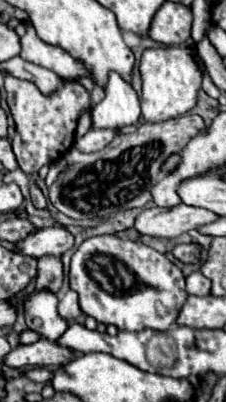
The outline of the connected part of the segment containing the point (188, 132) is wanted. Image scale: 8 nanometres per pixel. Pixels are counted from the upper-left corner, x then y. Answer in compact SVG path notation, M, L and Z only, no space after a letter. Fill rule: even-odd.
M182 115L162 123L144 123L132 133L116 135L114 141L98 153L86 155L72 147L64 155L64 159L68 161L68 169L60 173L50 187L50 203L60 213L76 221L96 219L132 207L144 207L152 201L154 183L158 183L158 179L166 175L162 171L166 159L180 153L182 147L204 129L206 125L202 117Z

